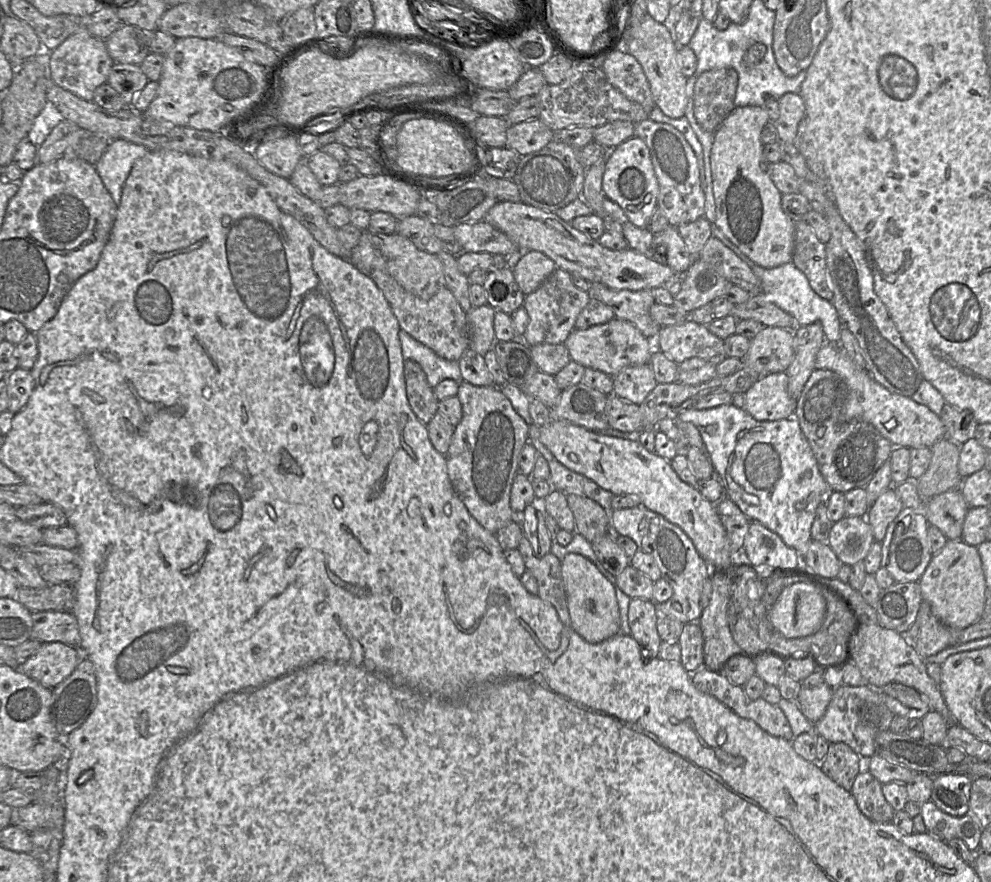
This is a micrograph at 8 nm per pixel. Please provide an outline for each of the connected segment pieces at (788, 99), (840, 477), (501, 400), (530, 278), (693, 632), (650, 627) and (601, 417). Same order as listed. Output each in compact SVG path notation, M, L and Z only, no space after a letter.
M785 93L778 99L780 115L773 122L777 128L778 141L794 143L799 123L806 116L806 107L802 97L796 93Z
M815 369L797 401L795 412L823 478L833 491L841 493L865 488L894 449L871 424L843 420L842 408L847 395L847 385L840 375Z
M459 383L457 397L462 405L462 419L454 429L445 455L447 472L469 513L485 529L496 534L518 519L510 506L510 493L519 472L519 455L529 441L529 425L498 387Z
M527 251L513 269L515 280L526 296L535 292L557 269L556 264L539 251Z
M698 621L684 624L678 643L680 661L686 671L691 674L704 667L704 639Z
M631 598L628 610L630 635L640 646L645 659L659 655L661 638L657 630L657 604L652 600Z
M582 382L562 391L560 400L551 408L553 419L567 420L591 431L610 427L606 415L608 395Z

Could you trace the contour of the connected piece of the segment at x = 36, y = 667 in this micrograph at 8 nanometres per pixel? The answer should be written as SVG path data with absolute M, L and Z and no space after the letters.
M42 643L34 655L14 668L42 686L54 689L70 676L82 657L79 649L65 643Z

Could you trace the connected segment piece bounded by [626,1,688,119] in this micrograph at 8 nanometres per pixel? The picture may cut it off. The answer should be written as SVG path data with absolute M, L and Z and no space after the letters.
M682 1L670 11L665 23L655 21L648 13L641 24L631 27L631 40L626 51L631 54L642 66L655 106L670 118L681 118L685 115L688 98L686 95L687 78L681 72L677 61L678 45L674 38L674 28L682 13Z

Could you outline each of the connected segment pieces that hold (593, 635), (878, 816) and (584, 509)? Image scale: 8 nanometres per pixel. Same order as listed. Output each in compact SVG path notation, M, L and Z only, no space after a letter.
M568 553L561 561L571 628L587 642L596 644L621 632L619 606L614 585L595 564L578 553Z
M865 766L857 775L851 794L860 811L871 820L879 823L892 821L895 810L883 794L882 783L865 769Z
M568 494L567 502L575 519L576 533L591 543L607 534L611 511L590 498L576 494Z

